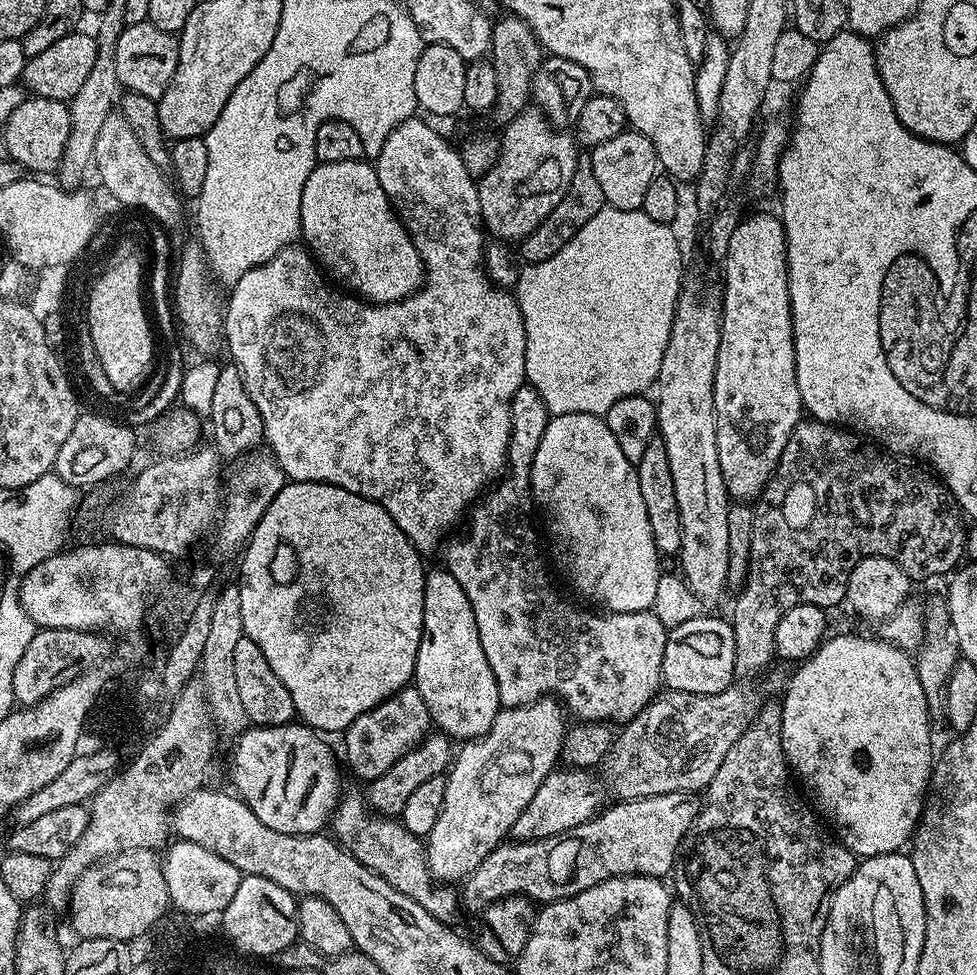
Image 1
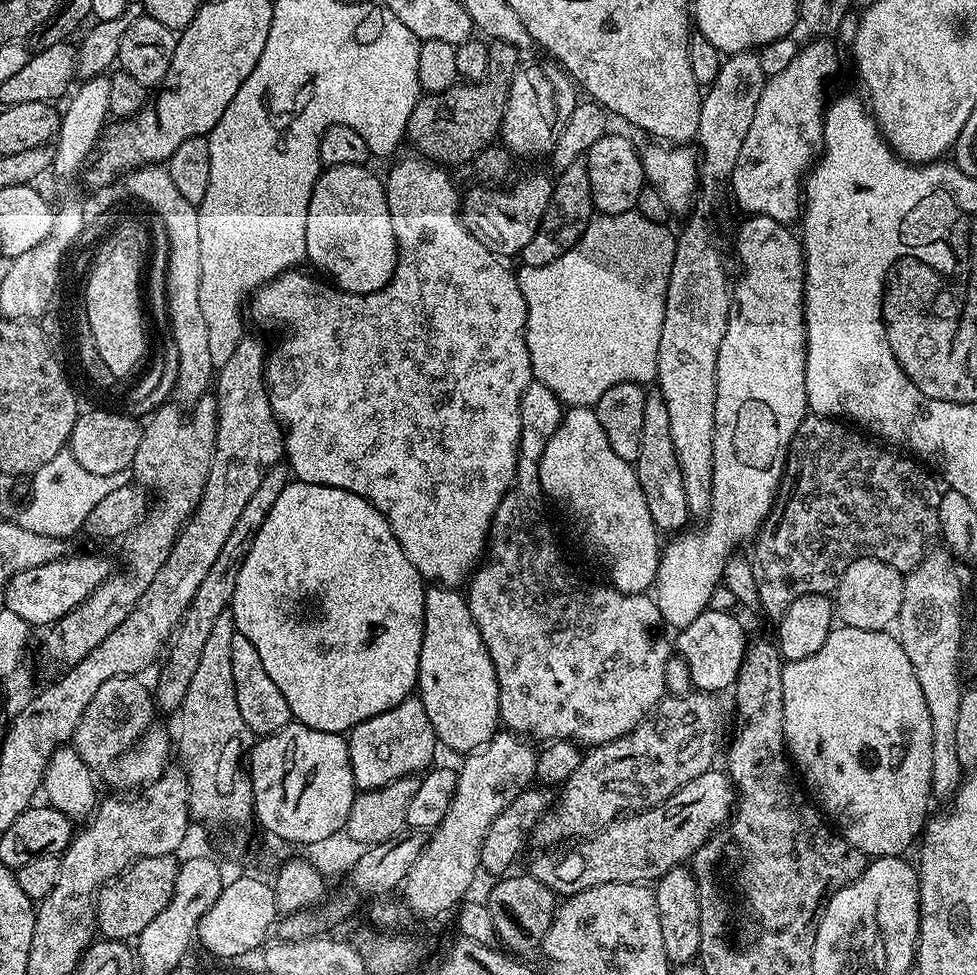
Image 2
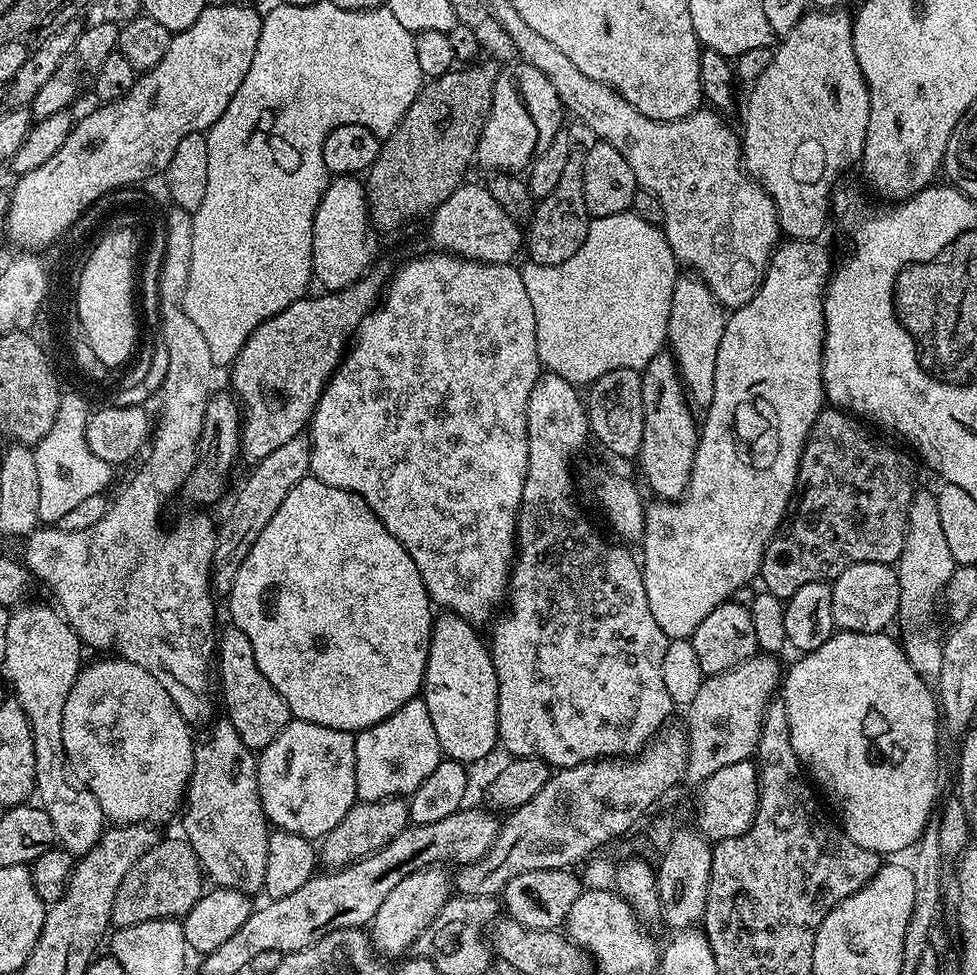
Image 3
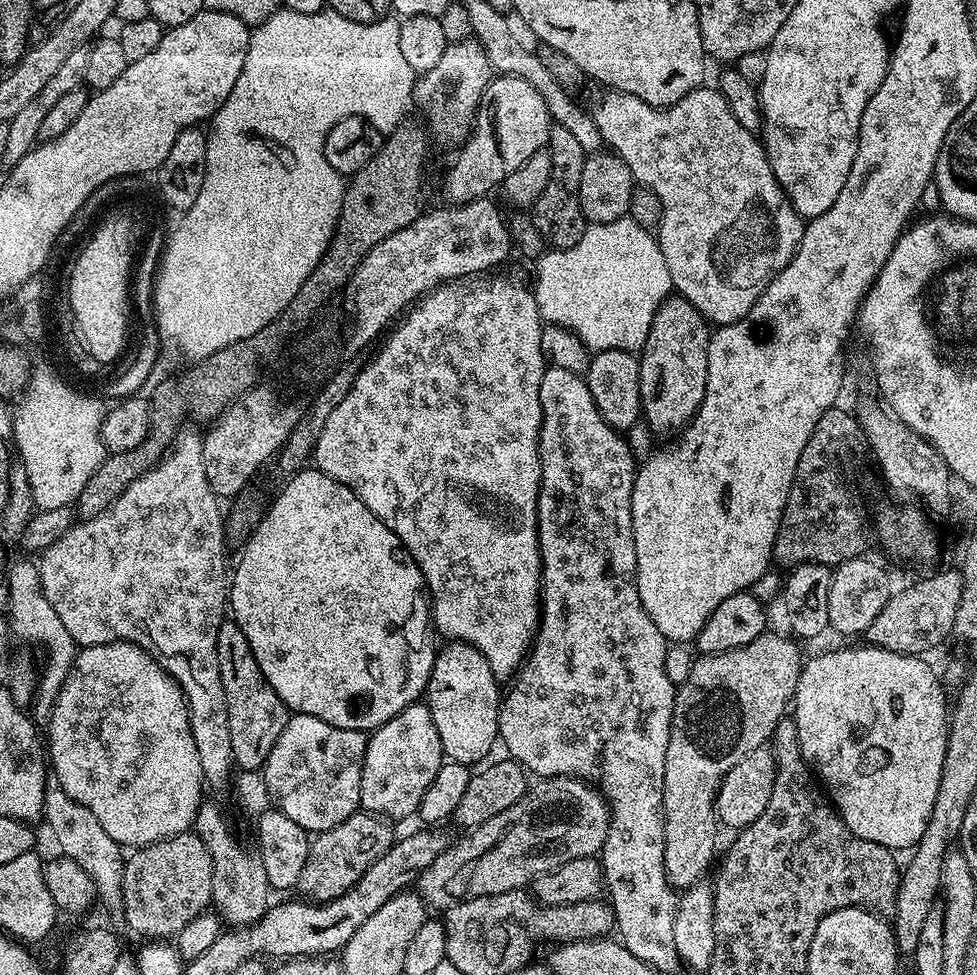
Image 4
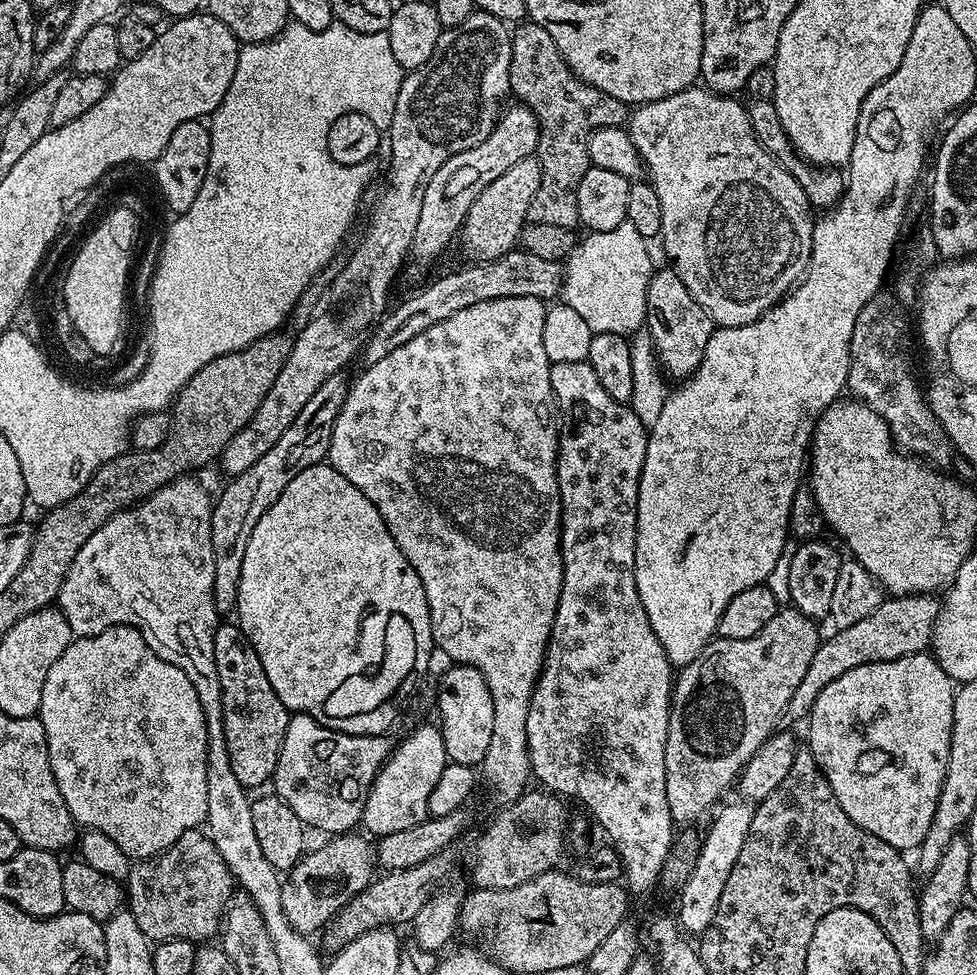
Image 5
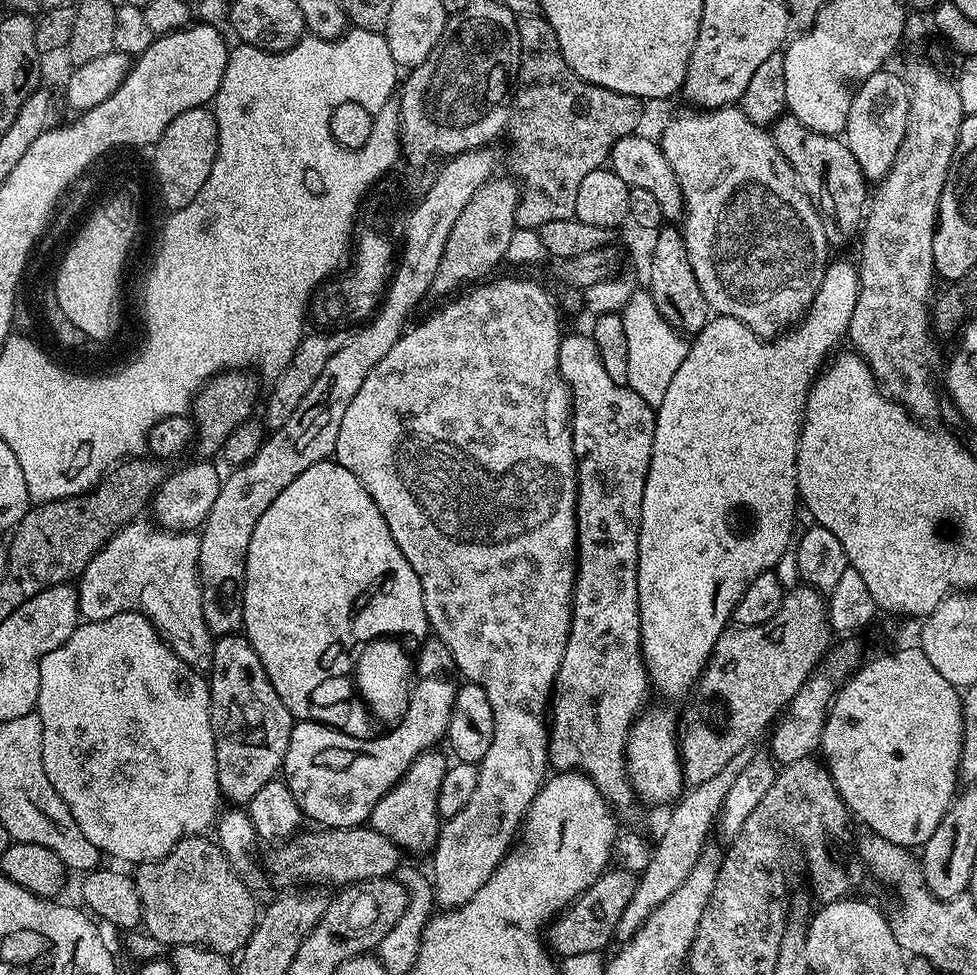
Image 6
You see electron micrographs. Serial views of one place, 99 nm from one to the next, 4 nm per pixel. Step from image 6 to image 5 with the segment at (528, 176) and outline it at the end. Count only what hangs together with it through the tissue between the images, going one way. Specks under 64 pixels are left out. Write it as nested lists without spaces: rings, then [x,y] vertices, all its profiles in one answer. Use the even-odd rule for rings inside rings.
[[[521,22],[511,29],[512,57],[510,58],[510,92],[519,103],[533,112],[540,123],[540,137],[534,153],[542,166],[542,182],[536,191],[534,202],[530,202],[528,220],[533,224],[546,222],[550,226],[562,226],[575,229],[580,224],[578,218],[578,182],[582,182],[582,174],[590,166],[588,159],[588,139],[594,130],[599,128],[619,128],[630,115],[629,105],[618,98],[610,98],[602,90],[585,84],[570,71],[562,58],[558,46],[554,46],[554,38],[546,34],[540,24]]]

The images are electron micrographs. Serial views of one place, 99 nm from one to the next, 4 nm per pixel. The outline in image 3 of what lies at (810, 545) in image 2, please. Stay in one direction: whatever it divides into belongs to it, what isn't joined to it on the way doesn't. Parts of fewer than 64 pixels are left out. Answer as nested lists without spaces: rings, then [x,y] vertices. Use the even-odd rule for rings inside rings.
[[[828,406],[818,414],[806,438],[792,502],[784,513],[783,522],[764,548],[758,577],[766,591],[783,602],[790,599],[794,590],[806,586],[806,582],[831,582],[838,574],[842,574],[842,570],[858,562],[895,565],[899,561],[908,529],[908,507],[914,495],[914,487],[908,481],[908,472],[899,454],[879,444],[863,426],[855,415]]]

